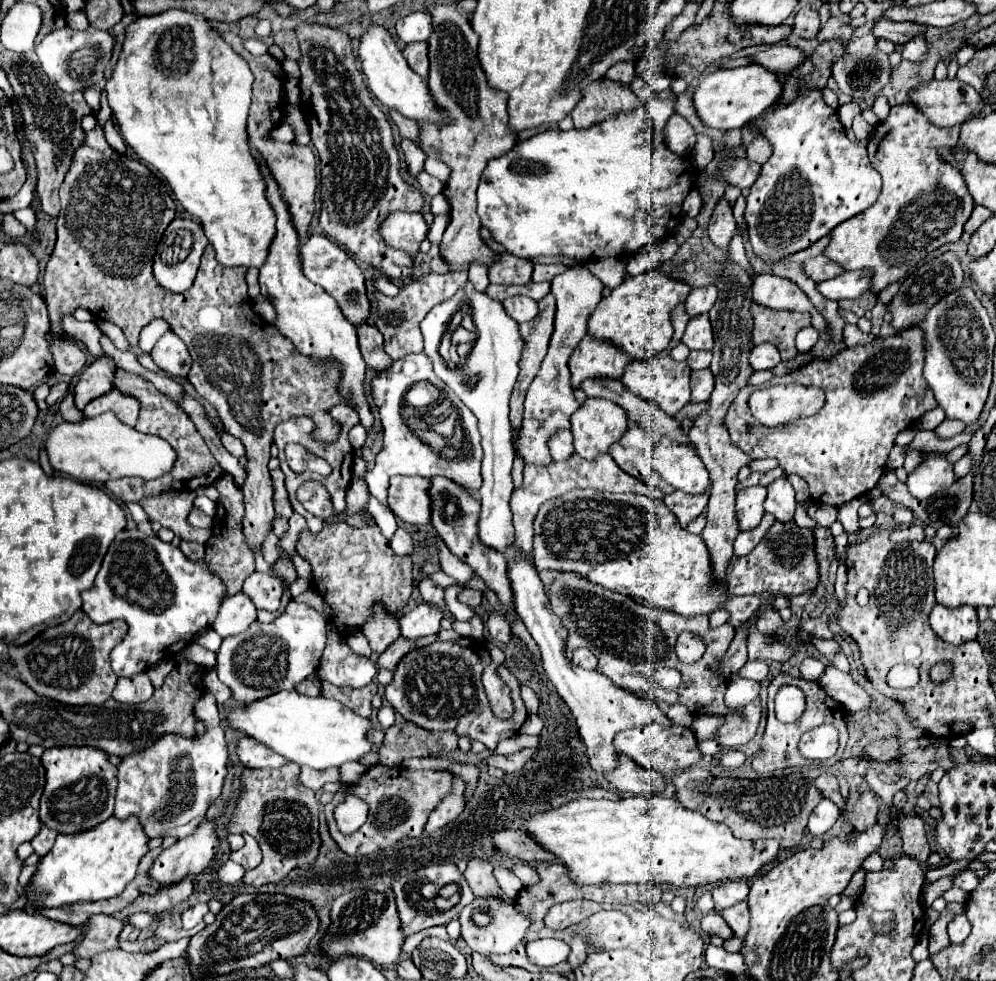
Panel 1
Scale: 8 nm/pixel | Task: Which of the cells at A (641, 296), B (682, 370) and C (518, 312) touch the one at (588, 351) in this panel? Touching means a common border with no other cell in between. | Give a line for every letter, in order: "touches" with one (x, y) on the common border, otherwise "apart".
A: touches (611, 343)
B: touches (624, 368)
C: apart

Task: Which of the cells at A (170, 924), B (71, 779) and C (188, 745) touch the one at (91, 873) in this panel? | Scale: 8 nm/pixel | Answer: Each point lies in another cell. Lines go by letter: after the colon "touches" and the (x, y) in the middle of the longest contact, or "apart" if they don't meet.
A: apart
B: touches (85, 829)
C: touches (139, 821)

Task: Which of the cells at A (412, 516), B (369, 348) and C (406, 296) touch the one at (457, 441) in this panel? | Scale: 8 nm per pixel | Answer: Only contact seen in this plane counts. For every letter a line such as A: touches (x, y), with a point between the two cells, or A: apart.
A: touches (400, 474)
B: touches (386, 369)
C: touches (407, 354)

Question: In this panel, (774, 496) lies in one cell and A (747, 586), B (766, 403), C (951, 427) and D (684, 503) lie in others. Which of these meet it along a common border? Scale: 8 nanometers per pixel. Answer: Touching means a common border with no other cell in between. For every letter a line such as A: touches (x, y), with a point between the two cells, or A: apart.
A: touches (783, 521)
B: apart
C: apart
D: apart

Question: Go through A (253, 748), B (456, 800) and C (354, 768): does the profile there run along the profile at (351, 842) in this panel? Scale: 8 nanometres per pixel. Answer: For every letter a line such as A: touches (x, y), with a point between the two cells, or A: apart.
A: apart
B: touches (440, 803)
C: touches (360, 777)

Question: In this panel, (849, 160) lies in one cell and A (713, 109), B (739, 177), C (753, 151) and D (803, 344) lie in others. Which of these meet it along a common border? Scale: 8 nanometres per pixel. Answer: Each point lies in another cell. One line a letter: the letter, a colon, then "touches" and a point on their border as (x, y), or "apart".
A: touches (762, 113)
B: touches (757, 176)
C: touches (771, 147)
D: apart

